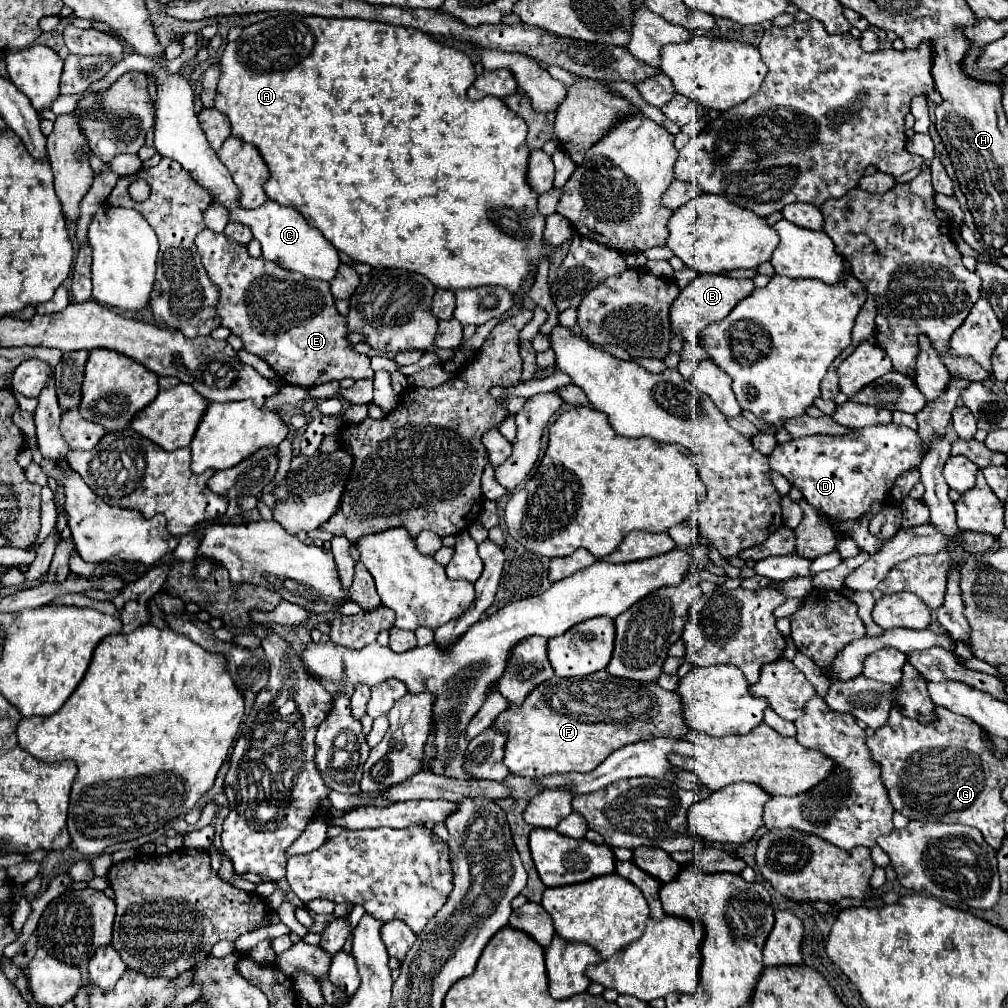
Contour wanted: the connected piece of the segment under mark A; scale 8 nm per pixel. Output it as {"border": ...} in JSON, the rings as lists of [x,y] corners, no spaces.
{"border":[[[284,12],[244,28],[238,40],[226,44],[214,108],[228,116],[234,136],[258,146],[270,168],[270,180],[264,186],[266,196],[280,206],[296,208],[310,226],[318,228],[336,250],[346,252],[354,262],[362,262],[372,268],[402,268],[422,274],[436,288],[444,290],[502,286],[516,296],[522,292],[526,278],[536,280],[540,260],[550,260],[556,254],[556,246],[544,242],[546,218],[538,212],[538,192],[532,190],[528,182],[530,148],[526,146],[526,122],[518,114],[510,112],[500,98],[486,96],[482,100],[470,100],[466,92],[474,80],[474,62],[464,52],[436,42],[426,32],[356,18],[296,16],[294,12]]]}

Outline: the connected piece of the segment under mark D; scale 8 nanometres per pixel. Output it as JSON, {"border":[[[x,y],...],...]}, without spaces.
{"border":[[[886,424],[852,430],[842,438],[810,436],[778,444],[774,454],[770,454],[770,468],[796,486],[822,516],[842,522],[862,518],[872,510],[874,502],[888,504],[896,478],[908,470],[918,470],[922,454],[924,444],[916,430]]]}

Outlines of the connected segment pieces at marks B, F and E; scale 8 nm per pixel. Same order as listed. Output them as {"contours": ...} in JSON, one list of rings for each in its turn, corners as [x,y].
{"contours":[[[[700,274],[696,276],[682,292],[680,296],[672,302],[670,306],[670,320],[672,320],[672,330],[676,334],[682,334],[684,340],[688,340],[690,344],[700,344],[700,334],[702,330],[712,324],[718,322],[722,318],[726,318],[726,314],[730,314],[730,310],[744,300],[746,296],[750,296],[754,292],[754,282],[748,278],[730,278],[724,274]]],[[[606,670],[602,672],[596,672],[592,676],[586,676],[582,680],[578,678],[558,678],[558,676],[552,676],[548,682],[542,682],[538,684],[526,698],[522,704],[508,704],[506,710],[502,710],[498,714],[498,718],[494,720],[492,724],[494,728],[498,730],[504,730],[506,732],[506,746],[504,746],[504,766],[510,770],[510,774],[518,774],[518,776],[528,776],[528,778],[546,778],[546,776],[552,776],[552,774],[570,774],[570,772],[590,772],[594,770],[600,762],[604,762],[604,758],[608,754],[612,754],[614,750],[618,750],[620,746],[626,746],[626,744],[632,744],[632,742],[638,742],[638,740],[650,740],[650,738],[656,738],[656,736],[672,736],[672,738],[680,738],[688,732],[688,724],[686,724],[686,718],[684,718],[684,708],[682,708],[682,696],[678,692],[668,692],[668,690],[662,690],[656,682],[630,682],[630,680],[624,680],[624,678],[614,678],[610,676]]],[[[202,230],[196,236],[196,248],[210,280],[214,280],[214,284],[220,288],[218,314],[222,326],[232,330],[232,334],[236,334],[244,342],[248,352],[268,362],[284,382],[312,388],[316,384],[342,378],[352,378],[352,380],[374,378],[374,370],[370,368],[370,358],[366,354],[356,354],[350,348],[350,342],[346,340],[348,334],[346,318],[336,310],[328,282],[308,280],[300,274],[274,266],[264,258],[252,258],[244,244],[230,242],[224,234],[216,234],[212,230]]]]}

